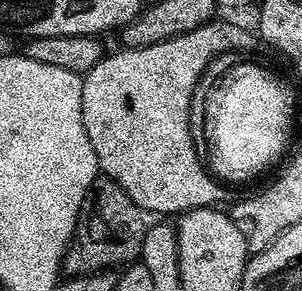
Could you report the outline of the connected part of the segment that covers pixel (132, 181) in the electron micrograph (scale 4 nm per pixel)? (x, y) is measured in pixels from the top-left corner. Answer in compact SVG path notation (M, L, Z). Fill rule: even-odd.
M215 19L209 21L207 25L196 27L196 31L188 31L184 35L176 35L172 39L164 39L155 45L140 47L139 49L119 48L119 53L107 52L103 57L91 67L82 77L82 118L84 119L84 131L88 131L88 139L92 139L92 151L96 151L98 168L111 181L115 181L119 187L147 214L150 213L174 213L181 215L189 213L191 209L204 209L207 207L218 207L226 197L227 186L221 180L215 179L210 170L204 164L200 156L200 149L194 146L194 137L190 134L190 104L194 101L194 88L198 85L198 80L202 77L202 72L210 65L210 60L217 53L226 53L229 49L238 49L241 45L250 45L256 41L255 34L245 25L240 25L236 21L229 19Z

